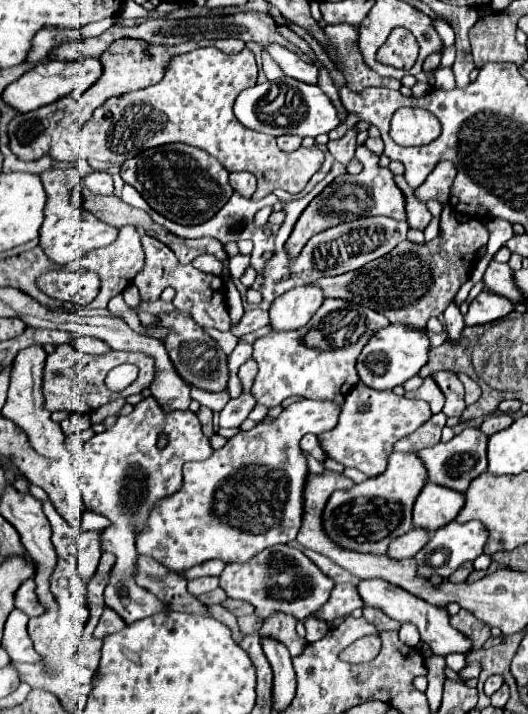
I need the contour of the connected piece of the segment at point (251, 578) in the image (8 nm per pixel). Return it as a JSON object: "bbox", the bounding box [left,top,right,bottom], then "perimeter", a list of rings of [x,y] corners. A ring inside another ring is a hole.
{"bbox":[221,545,333,621],"perimeter":[[[275,545],[249,559],[247,563],[229,563],[221,575],[221,587],[231,599],[243,599],[255,605],[255,613],[261,619],[267,619],[273,611],[285,611],[301,621],[329,599],[333,581],[323,575],[321,569],[299,549],[289,545]]]}

